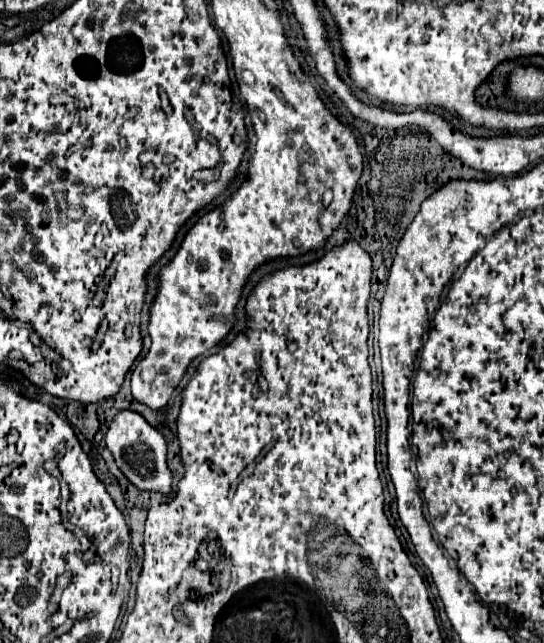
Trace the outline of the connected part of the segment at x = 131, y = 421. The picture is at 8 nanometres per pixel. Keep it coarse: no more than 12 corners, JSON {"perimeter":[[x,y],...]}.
{"perimeter":[[118,411],[106,445],[136,487],[172,493],[166,441],[140,413]]}

